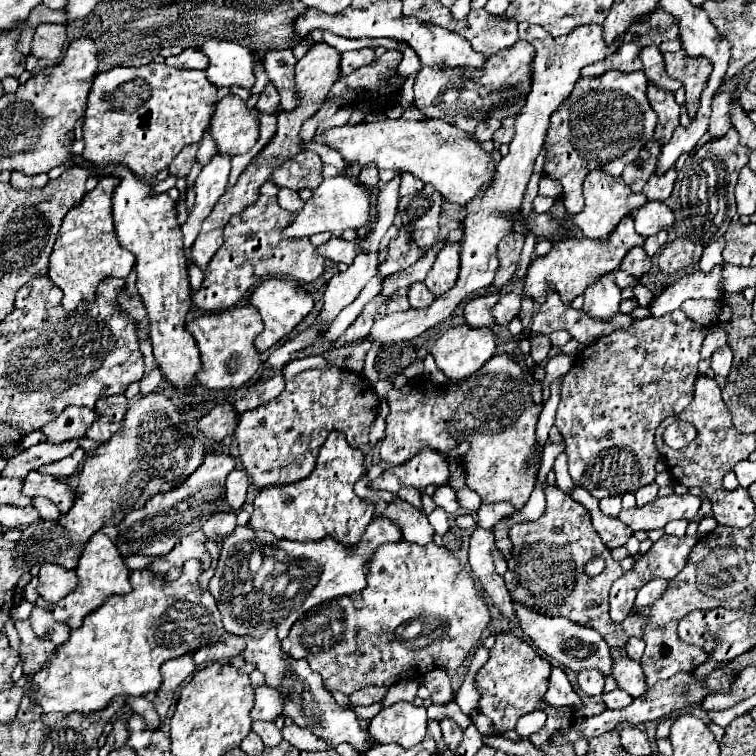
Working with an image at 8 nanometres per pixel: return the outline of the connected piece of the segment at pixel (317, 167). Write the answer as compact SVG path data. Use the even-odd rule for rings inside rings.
M301 152L293 158L287 158L281 166L277 166L269 180L277 186L285 186L291 190L299 188L315 188L323 178L321 178L321 158L319 154L313 152Z

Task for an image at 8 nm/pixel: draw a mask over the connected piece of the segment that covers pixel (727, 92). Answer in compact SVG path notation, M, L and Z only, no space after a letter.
M729 80L729 84L723 84L719 88L719 92L713 96L713 112L709 118L709 128L707 132L711 134L711 138L723 138L729 128L731 128L731 120L729 120L729 100L733 98L731 92L735 90L735 82Z

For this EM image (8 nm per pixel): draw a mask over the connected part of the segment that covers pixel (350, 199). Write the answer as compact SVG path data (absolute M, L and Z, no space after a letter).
M335 176L335 178L327 178L323 180L311 194L311 198L303 204L303 208L299 212L295 212L295 218L291 224L287 224L281 234L287 238L293 236L311 236L317 232L333 232L333 234L341 234L347 228L363 228L367 226L371 218L369 212L369 192L365 188L359 186L359 182L355 178L349 176Z

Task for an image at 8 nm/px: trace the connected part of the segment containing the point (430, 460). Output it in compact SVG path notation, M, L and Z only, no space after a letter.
M425 448L405 464L383 470L383 474L375 478L369 484L369 488L389 490L397 494L401 486L413 486L417 490L425 490L429 484L443 486L447 484L447 480L449 480L449 466L445 456L439 454L437 450Z

